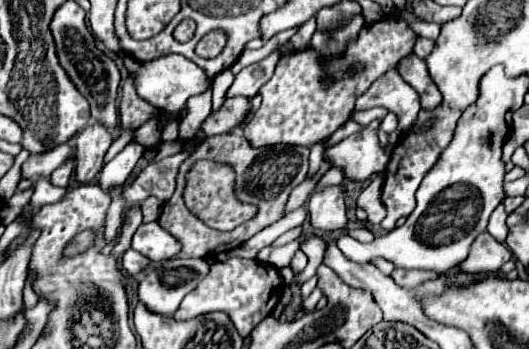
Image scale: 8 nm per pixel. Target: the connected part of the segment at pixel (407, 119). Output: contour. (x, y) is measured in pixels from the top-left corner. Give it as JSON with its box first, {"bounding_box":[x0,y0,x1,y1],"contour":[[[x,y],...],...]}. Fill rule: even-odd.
{"bounding_box":[355,70,421,154],"contour":[[[389,70],[387,76],[383,74],[383,76],[381,76],[381,78],[379,78],[371,88],[369,88],[369,92],[365,92],[365,96],[361,96],[361,100],[357,100],[355,110],[369,110],[369,108],[373,108],[373,106],[389,108],[391,112],[395,112],[395,114],[399,116],[399,128],[391,134],[391,140],[389,140],[389,144],[391,144],[389,150],[387,150],[387,154],[389,154],[391,148],[399,142],[401,132],[413,124],[415,116],[417,116],[419,110],[421,110],[421,102],[417,100],[417,92],[413,92],[413,88],[409,88],[409,84],[405,84],[405,80],[401,80],[399,72],[397,72],[397,70]]]}

